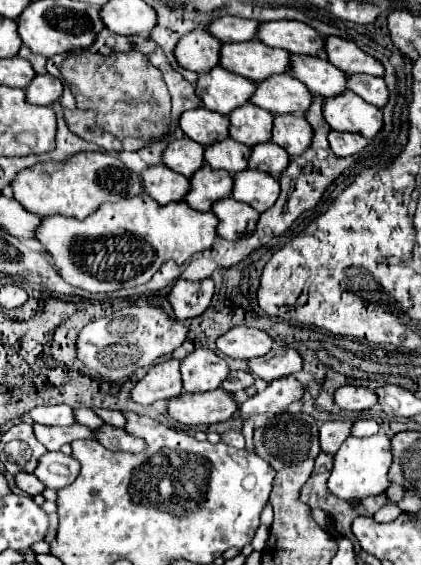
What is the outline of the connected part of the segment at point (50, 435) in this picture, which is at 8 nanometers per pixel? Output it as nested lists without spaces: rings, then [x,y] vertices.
[[[33,423],[35,437],[47,447],[47,451],[59,451],[61,445],[78,439],[92,439],[93,431],[83,425],[69,425],[69,427],[47,427]]]

